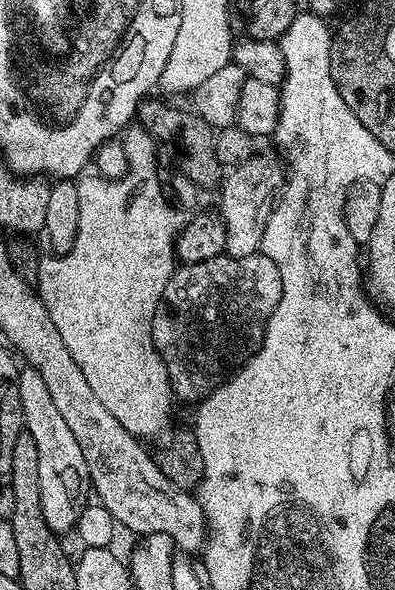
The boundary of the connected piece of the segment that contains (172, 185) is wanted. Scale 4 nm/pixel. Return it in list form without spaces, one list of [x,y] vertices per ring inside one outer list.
[[[126,129],[123,144],[128,169],[122,177],[110,180],[102,175],[85,175],[76,182],[79,225],[75,243],[66,253],[41,257],[35,289],[41,294],[47,315],[51,315],[51,323],[55,323],[71,359],[75,359],[79,371],[83,371],[87,387],[95,391],[95,399],[99,399],[99,403],[103,403],[133,437],[160,438],[170,428],[175,398],[167,367],[153,342],[153,320],[175,268],[174,241],[198,212],[199,206],[193,194],[195,186],[188,177],[168,177],[161,173],[157,153],[153,150],[155,138],[148,129]]]

